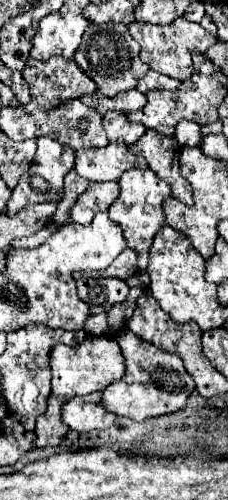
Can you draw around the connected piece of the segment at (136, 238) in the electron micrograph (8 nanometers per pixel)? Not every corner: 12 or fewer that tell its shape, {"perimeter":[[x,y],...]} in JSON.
{"perimeter":[[151,168],[119,178],[109,218],[145,272],[171,188]]}

